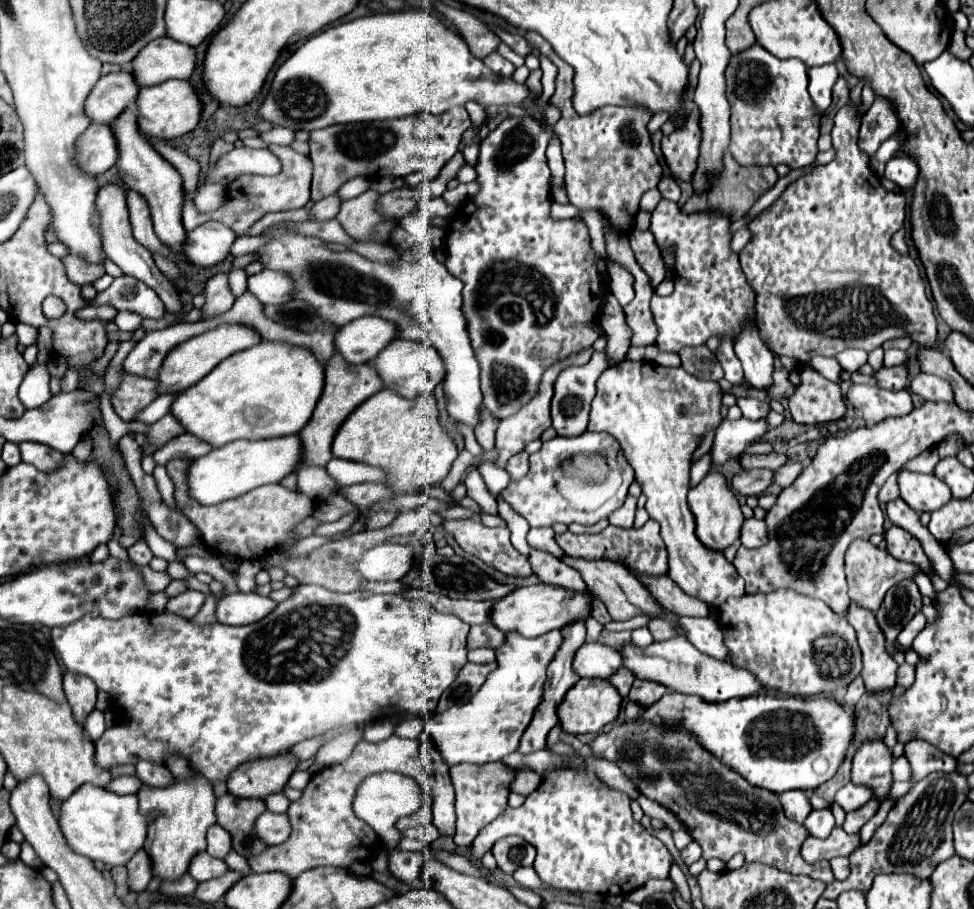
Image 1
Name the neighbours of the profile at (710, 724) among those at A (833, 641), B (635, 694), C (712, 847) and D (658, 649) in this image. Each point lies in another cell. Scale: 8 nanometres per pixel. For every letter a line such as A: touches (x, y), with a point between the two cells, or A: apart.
A: touches (802, 696)
B: touches (656, 701)
C: touches (711, 753)
D: touches (716, 701)

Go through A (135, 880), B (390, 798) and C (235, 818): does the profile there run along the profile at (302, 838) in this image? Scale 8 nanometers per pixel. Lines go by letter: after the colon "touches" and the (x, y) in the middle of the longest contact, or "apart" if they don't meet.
A: apart
B: touches (356, 791)
C: touches (257, 853)

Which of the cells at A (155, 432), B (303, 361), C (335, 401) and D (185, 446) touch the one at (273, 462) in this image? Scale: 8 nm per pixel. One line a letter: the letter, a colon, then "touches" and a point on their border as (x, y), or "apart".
A: apart
B: touches (255, 440)
C: touches (302, 448)
D: touches (203, 455)

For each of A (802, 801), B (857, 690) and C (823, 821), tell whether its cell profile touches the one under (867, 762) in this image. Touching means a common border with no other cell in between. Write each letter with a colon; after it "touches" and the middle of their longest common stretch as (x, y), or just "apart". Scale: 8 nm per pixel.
A: apart
B: apart
C: apart

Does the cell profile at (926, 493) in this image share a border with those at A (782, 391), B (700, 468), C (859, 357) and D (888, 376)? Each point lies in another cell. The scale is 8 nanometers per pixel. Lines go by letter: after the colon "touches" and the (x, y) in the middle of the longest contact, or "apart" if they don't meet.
A: apart
B: apart
C: apart
D: apart

